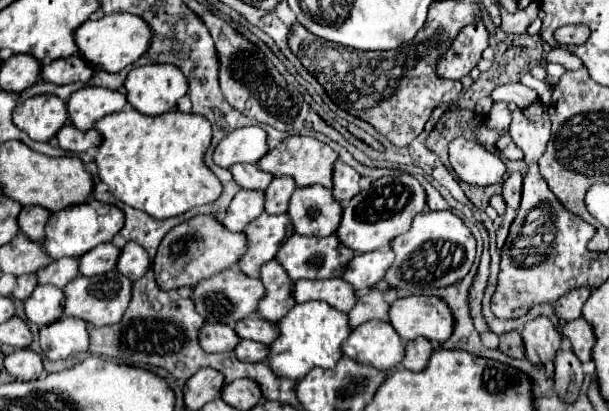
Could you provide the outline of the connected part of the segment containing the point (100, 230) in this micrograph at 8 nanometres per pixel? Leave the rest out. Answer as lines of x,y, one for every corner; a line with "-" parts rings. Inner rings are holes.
98,200
78,204
78,206
72,206
62,212
52,214
50,224
46,226
44,248
54,260
64,258
64,256
80,258
94,246
98,246
102,242
110,242
114,238
114,234
118,234
120,226
124,226
124,212
120,208
116,208
114,204
104,204

